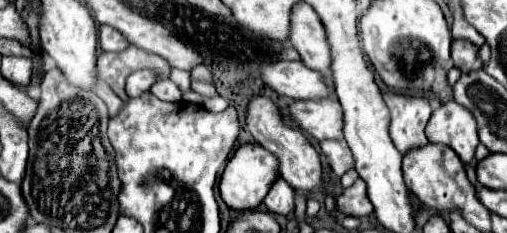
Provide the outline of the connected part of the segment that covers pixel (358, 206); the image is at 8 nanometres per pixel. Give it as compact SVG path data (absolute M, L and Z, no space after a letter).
M358 179L352 187L344 189L342 195L336 199L336 207L340 213L352 215L352 217L370 215L374 211L374 207L366 195L366 183L362 179Z

